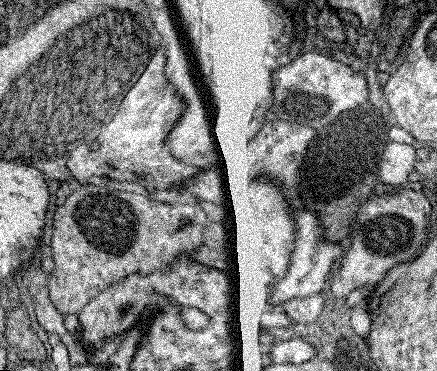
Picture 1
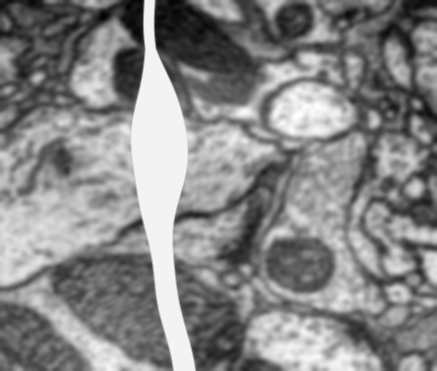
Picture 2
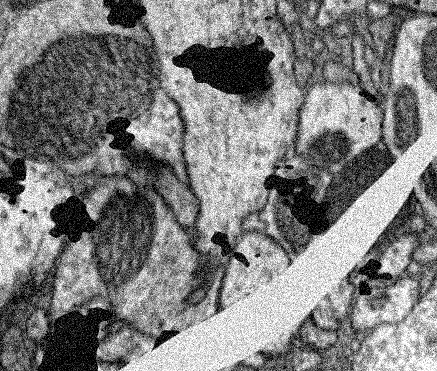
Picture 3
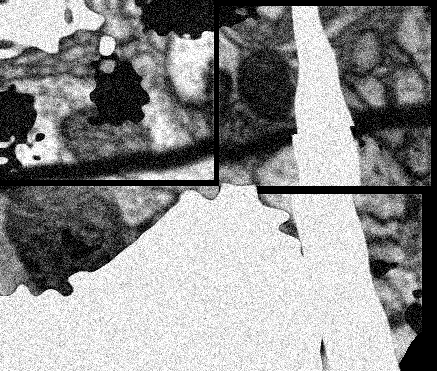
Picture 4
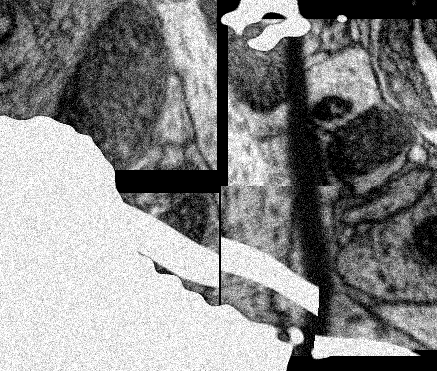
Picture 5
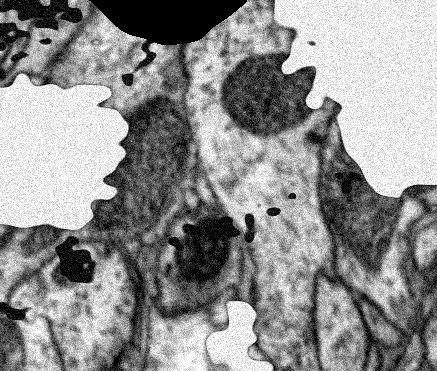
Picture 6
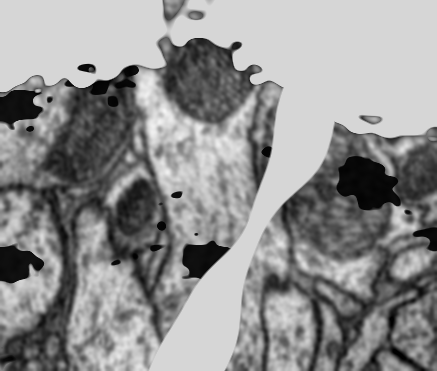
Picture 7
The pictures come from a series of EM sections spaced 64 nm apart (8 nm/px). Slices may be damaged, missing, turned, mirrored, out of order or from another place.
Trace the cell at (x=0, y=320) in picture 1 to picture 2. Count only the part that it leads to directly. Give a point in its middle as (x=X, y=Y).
(x=411, y=367)

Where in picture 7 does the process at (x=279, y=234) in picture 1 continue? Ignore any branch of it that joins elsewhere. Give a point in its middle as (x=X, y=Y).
(x=291, y=324)

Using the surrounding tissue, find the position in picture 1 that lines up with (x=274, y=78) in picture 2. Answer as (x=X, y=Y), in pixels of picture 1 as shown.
(x=303, y=213)

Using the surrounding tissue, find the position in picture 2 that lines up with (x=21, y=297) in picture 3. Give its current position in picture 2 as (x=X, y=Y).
(x=370, y=338)

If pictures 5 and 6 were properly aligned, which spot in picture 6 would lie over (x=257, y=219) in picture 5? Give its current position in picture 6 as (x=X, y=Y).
(x=288, y=277)

